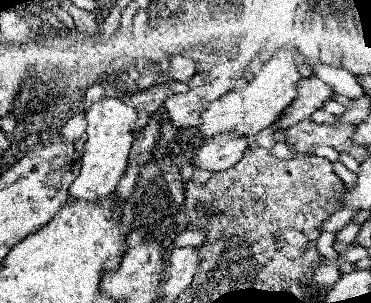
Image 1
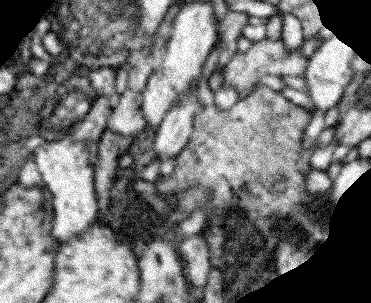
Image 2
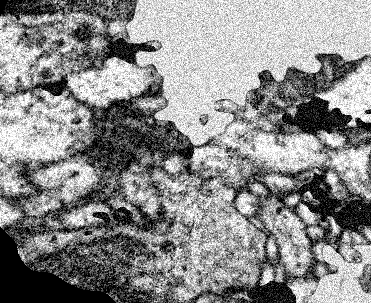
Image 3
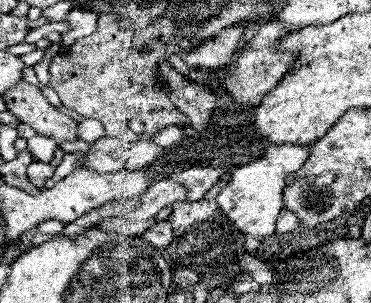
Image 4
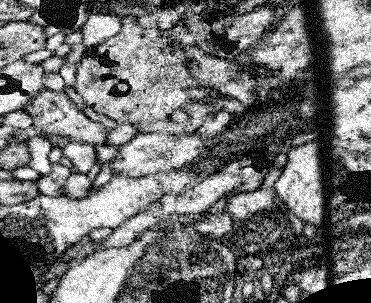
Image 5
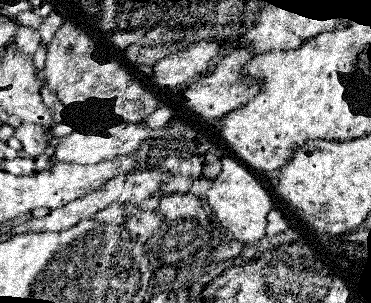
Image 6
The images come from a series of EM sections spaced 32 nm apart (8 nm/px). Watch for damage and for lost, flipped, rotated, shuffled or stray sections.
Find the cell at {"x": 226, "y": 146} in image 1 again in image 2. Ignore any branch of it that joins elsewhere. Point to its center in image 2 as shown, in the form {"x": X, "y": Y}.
{"x": 171, "y": 136}

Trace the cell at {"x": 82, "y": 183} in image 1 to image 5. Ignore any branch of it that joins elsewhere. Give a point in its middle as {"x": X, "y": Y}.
{"x": 307, "y": 182}

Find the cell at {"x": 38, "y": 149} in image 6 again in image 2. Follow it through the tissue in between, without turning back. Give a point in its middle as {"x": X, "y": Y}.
{"x": 257, "y": 32}

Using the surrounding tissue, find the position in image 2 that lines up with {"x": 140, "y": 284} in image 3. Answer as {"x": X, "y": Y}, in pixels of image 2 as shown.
{"x": 275, "y": 222}

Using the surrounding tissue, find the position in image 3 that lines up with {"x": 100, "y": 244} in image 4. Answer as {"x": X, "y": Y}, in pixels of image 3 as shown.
{"x": 295, "y": 98}

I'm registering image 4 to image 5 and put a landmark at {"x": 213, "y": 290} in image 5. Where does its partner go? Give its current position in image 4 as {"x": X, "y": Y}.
{"x": 147, "y": 302}

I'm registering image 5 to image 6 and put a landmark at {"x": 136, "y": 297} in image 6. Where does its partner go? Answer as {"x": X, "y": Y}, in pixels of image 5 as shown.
{"x": 226, "y": 288}

